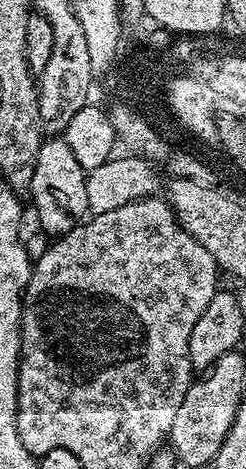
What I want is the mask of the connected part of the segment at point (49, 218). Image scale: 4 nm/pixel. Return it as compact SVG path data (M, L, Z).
M62 136L48 137L40 144L29 197L35 205L35 218L45 233L51 234L50 236L67 234L74 226L80 225L81 219L88 213L86 183L87 174L81 168L81 164L77 164L69 144L65 144Z

